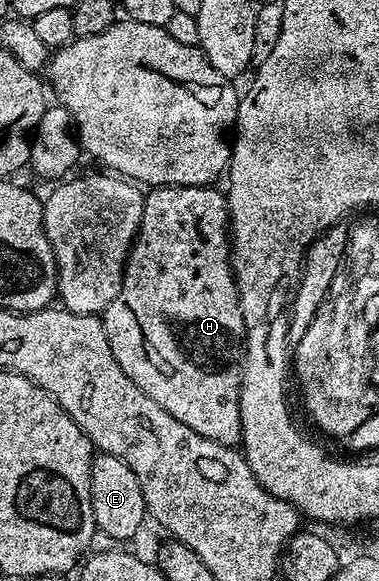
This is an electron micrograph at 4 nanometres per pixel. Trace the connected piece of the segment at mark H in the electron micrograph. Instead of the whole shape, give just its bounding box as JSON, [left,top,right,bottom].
[100,186,246,447]

